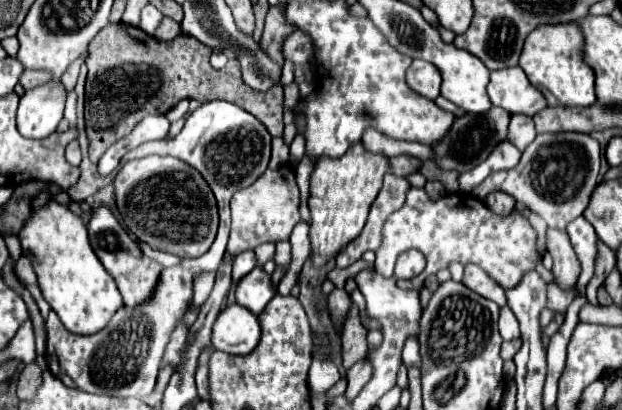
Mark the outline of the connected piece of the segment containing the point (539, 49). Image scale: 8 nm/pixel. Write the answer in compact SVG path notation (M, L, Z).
M575 21L541 25L527 35L519 65L527 79L543 93L549 107L589 107L595 103L595 73L583 61L583 45L581 27Z

